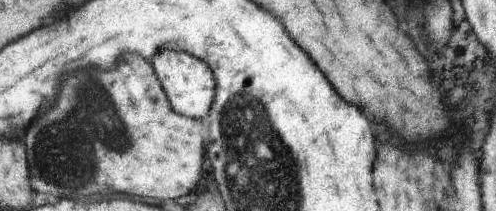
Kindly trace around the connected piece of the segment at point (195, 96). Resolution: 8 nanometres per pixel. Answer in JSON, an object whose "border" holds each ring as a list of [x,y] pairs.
{"border":[[[164,50],[160,55],[154,56],[151,61],[175,112],[187,118],[198,119],[209,115],[216,101],[217,80],[212,68],[206,62],[189,53],[174,50]]]}

